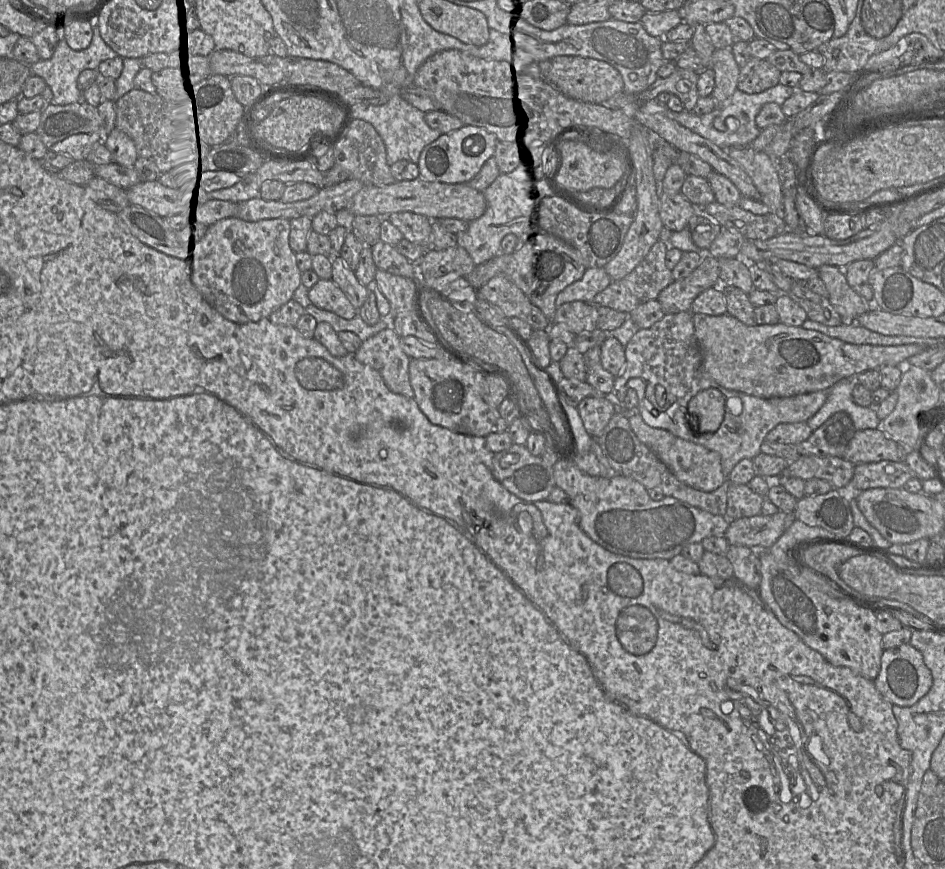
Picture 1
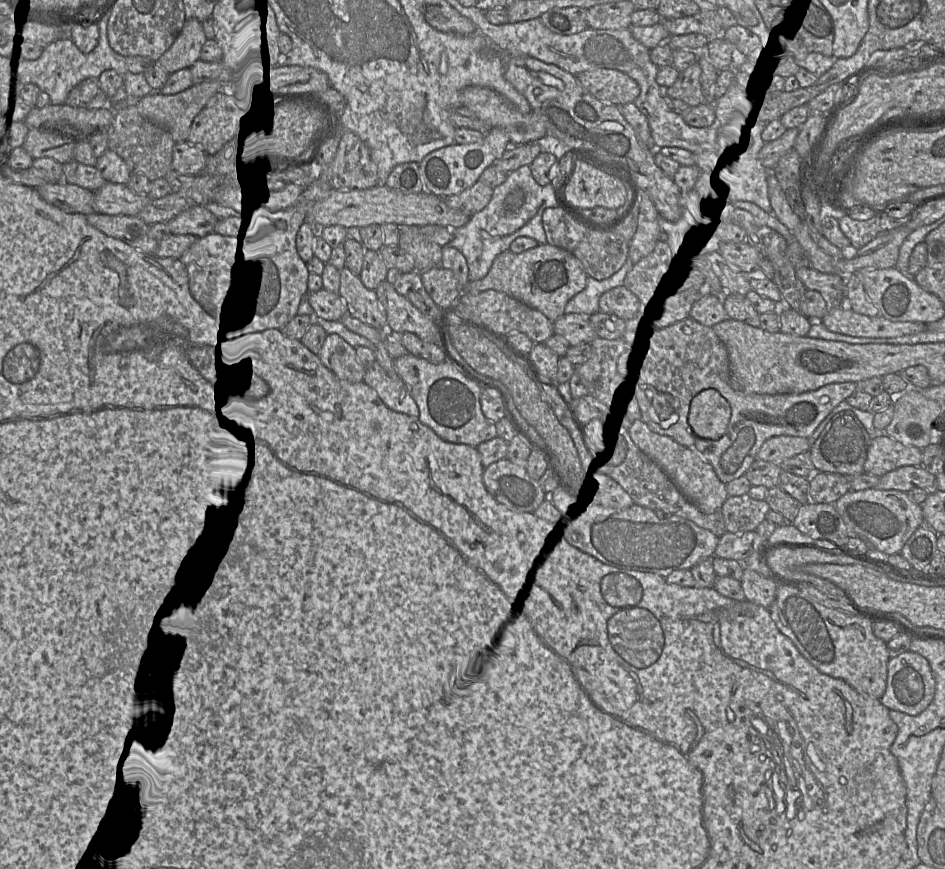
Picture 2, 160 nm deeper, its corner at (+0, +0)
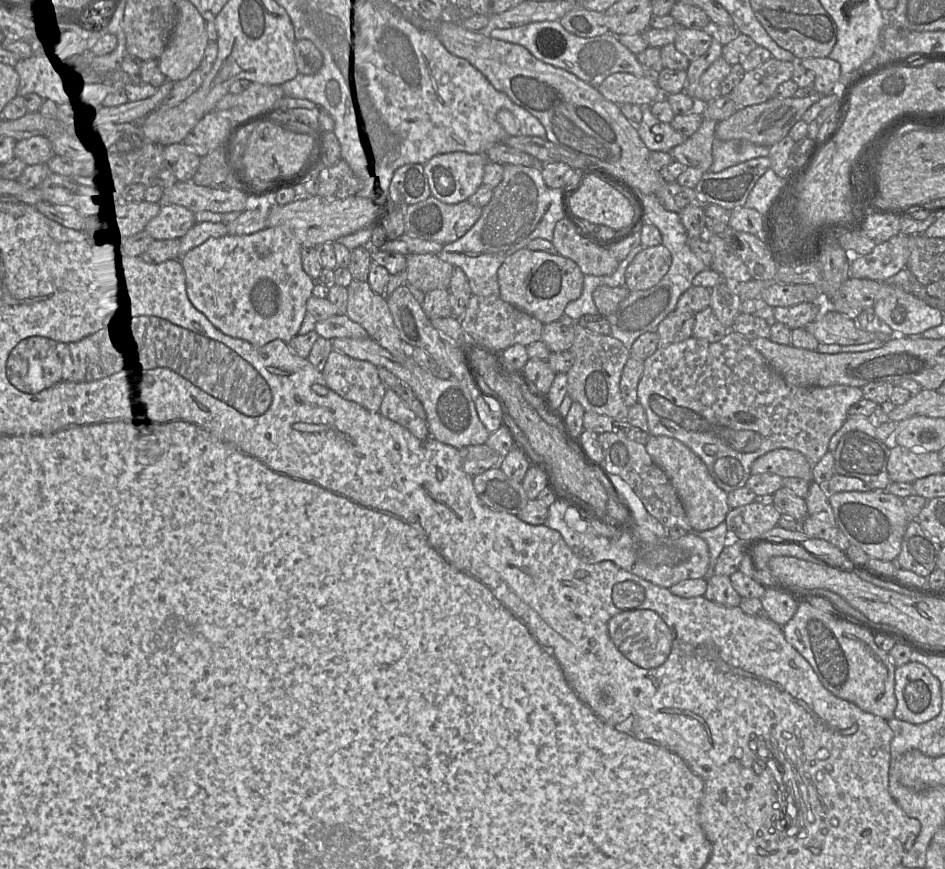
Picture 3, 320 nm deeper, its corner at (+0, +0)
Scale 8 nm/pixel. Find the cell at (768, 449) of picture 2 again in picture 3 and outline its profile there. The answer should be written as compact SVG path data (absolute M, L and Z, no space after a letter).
M779 448L757 458L751 467L751 474L770 473L782 478L796 477L812 482L812 466L797 450Z

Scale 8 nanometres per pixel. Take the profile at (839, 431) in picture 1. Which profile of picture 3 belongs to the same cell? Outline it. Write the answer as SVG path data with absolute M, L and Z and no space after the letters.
M861 431L846 433L833 452L835 474L861 479L874 490L885 490L891 480L887 470L890 449Z

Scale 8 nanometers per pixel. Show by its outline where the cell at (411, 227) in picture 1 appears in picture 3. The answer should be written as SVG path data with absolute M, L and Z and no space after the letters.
M431 253L405 256L405 281L416 291L421 303L425 293L449 288L454 268L452 264Z

